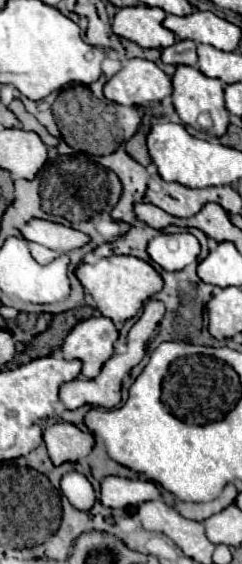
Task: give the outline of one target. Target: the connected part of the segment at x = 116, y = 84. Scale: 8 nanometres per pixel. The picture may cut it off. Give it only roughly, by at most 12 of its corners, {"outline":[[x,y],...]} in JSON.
{"outline":[[129,59],[105,97],[141,105],[171,95],[171,79],[147,59]]}

